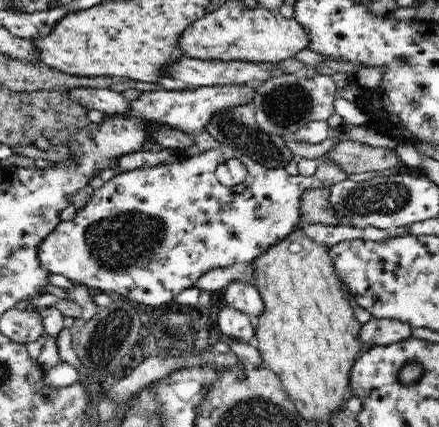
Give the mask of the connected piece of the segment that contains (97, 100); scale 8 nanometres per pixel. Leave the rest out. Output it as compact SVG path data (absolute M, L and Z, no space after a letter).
M70 88L64 89L72 101L86 106L88 109L97 109L105 114L126 113L129 100L120 92L110 88Z

